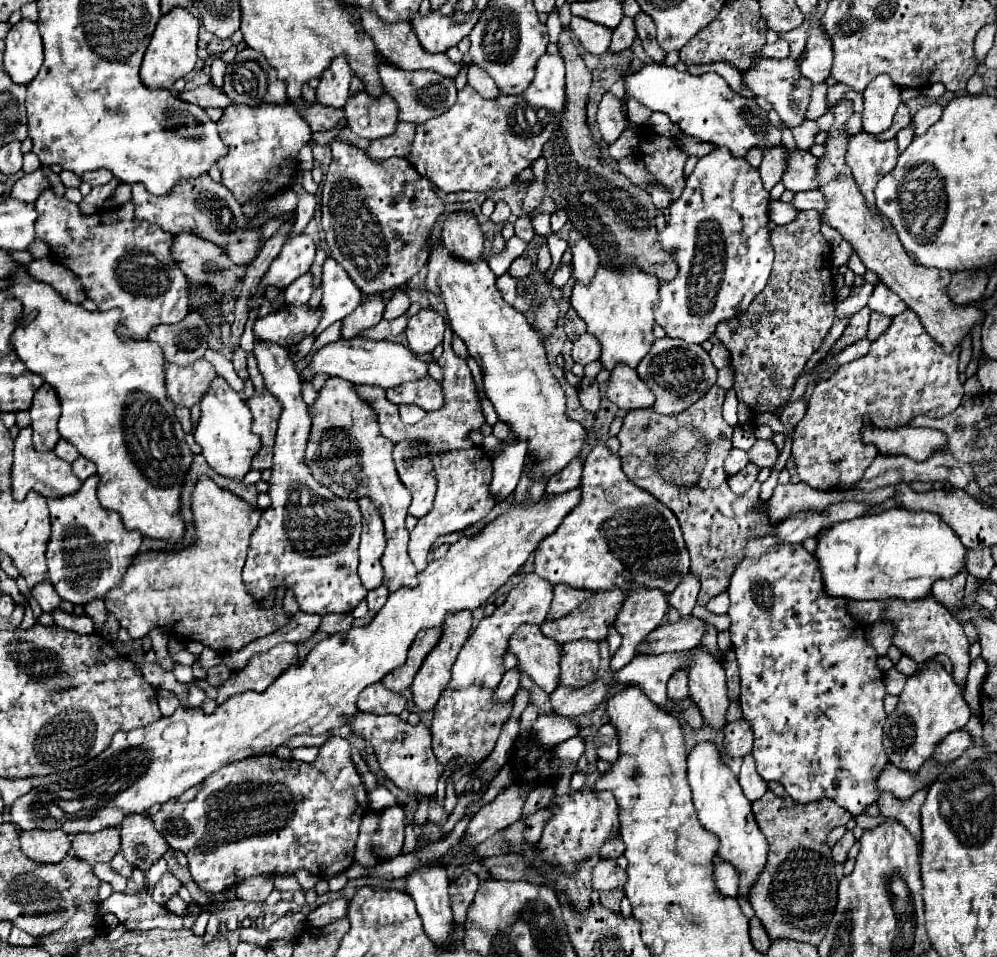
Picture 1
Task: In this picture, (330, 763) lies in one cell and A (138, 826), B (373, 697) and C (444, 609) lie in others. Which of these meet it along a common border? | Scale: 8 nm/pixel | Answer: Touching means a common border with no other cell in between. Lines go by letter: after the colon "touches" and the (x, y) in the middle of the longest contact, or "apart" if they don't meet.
A: touches (158, 831)
B: apart
C: touches (236, 761)

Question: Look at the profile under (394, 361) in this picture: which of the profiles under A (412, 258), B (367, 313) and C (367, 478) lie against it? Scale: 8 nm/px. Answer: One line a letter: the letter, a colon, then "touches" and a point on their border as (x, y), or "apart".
A: apart
B: touches (351, 338)
C: touches (342, 378)

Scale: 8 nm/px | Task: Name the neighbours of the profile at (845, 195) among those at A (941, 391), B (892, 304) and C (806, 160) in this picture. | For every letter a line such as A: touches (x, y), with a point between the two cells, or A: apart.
A: touches (929, 334)
B: touches (895, 293)
C: touches (816, 175)

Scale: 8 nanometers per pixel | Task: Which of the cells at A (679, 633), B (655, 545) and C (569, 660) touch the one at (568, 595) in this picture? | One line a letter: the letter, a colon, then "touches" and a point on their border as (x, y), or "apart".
A: apart
B: touches (573, 586)
C: apart

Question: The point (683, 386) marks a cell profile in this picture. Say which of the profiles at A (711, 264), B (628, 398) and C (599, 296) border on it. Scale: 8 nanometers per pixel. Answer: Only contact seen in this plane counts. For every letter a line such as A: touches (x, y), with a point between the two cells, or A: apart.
A: touches (684, 340)
B: touches (647, 385)
C: touches (647, 354)

